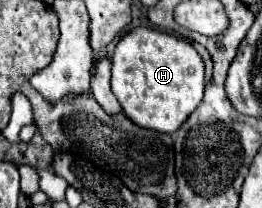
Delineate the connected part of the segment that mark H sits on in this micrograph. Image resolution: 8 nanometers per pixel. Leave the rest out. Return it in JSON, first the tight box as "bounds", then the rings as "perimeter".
{"bounds":[112,27,204,135],"perimeter":[[[138,27],[124,35],[112,55],[112,93],[130,121],[142,129],[172,135],[204,95],[204,61],[184,39],[158,29]]]}

